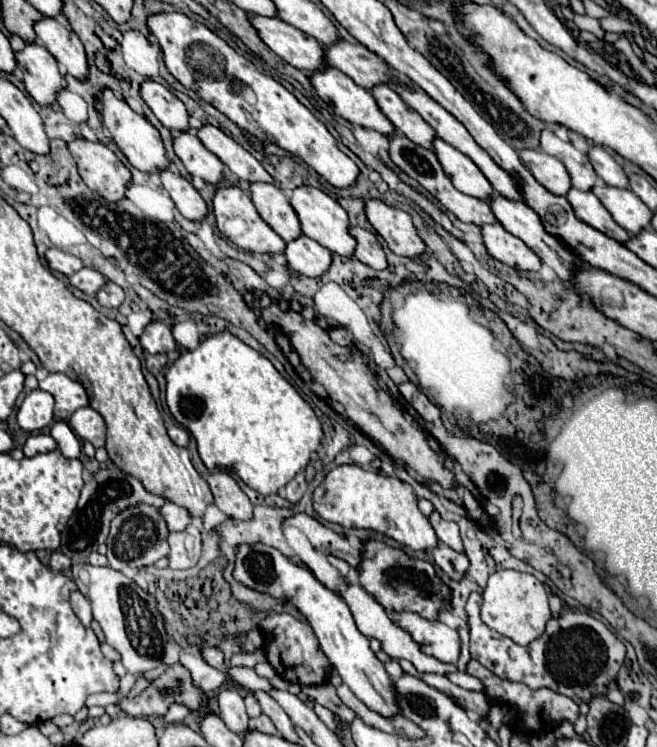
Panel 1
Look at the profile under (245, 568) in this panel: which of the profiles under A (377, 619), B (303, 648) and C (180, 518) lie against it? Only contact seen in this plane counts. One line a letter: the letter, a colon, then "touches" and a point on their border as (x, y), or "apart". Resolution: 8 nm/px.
A: touches (353, 616)
B: touches (317, 643)
C: apart

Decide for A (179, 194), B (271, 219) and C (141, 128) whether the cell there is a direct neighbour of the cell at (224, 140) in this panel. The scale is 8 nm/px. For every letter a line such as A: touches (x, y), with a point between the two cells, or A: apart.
A: apart
B: touches (262, 181)
C: apart

